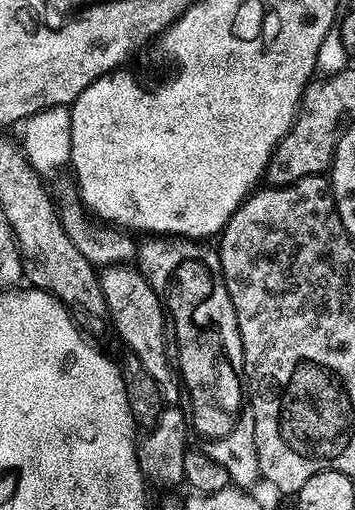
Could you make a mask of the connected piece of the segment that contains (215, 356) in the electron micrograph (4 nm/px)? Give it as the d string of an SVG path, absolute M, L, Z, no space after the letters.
M146 238L143 244L139 243L136 248L136 267L139 272L145 276L146 281L154 287L156 294L162 300L162 306L165 315L168 317L168 328L172 333L172 356L176 361L176 372L180 377L181 387L184 389L184 396L190 399L192 414L189 413L188 420L198 432L198 440L201 451L208 454L208 458L212 458L212 462L218 462L220 466L228 472L228 478L231 485L241 490L250 490L254 483L259 483L260 473L258 470L258 455L256 454L256 438L254 437L254 419L252 418L252 410L248 407L248 393L244 387L244 377L242 375L242 343L240 342L240 330L236 322L236 314L232 306L232 298L226 289L226 283L222 277L222 267L220 266L220 258L217 251L213 247L209 248L209 243L199 242L196 240L187 240L185 238Z

